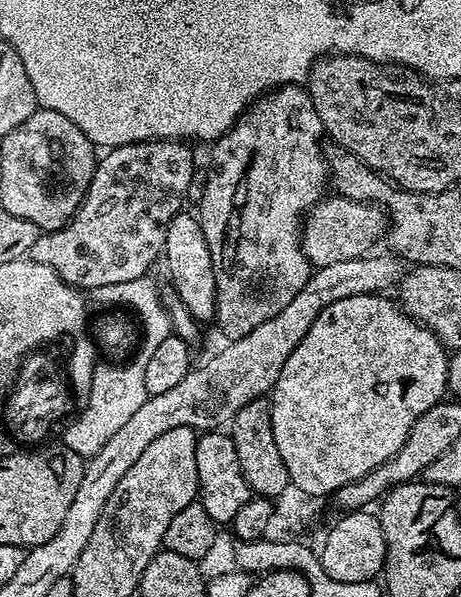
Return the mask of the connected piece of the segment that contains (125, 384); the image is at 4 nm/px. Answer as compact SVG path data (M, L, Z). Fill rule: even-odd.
M147 277L136 281L124 281L120 285L104 285L92 293L92 299L98 303L123 303L124 306L131 307L142 318L140 331L143 336L146 334L146 340L144 338L141 340L140 346L126 363L127 367L114 365L111 371L95 370L90 395L84 400L83 407L86 408L74 420L71 418L65 424L66 432L60 439L61 446L72 449L72 453L83 457L100 453L100 449L136 414L136 409L140 409L140 405L144 405L144 401L148 398L144 385L144 369L148 369L148 361L152 353L156 353L160 341L164 341L172 334L170 314L166 312L163 296L161 294L158 296L158 287L152 280L153 278Z

